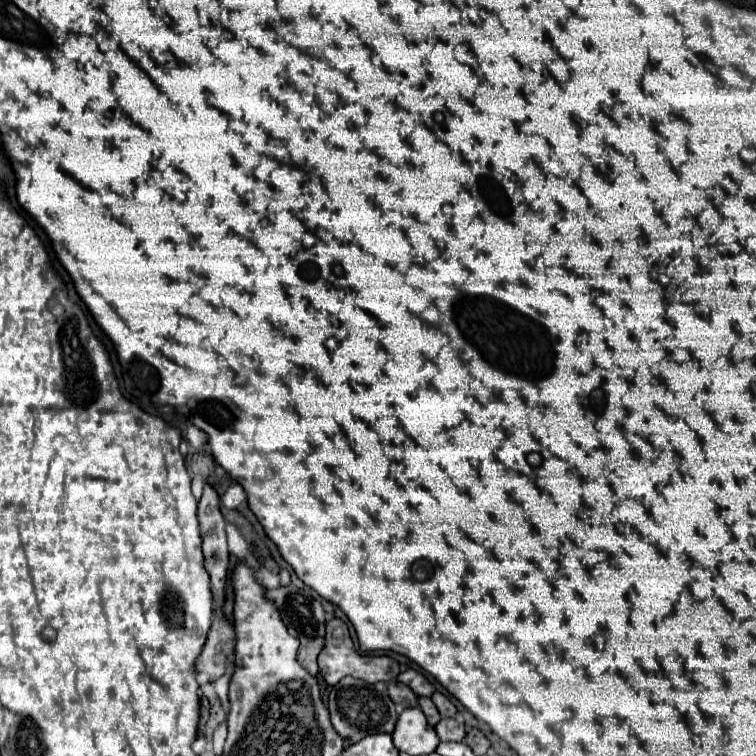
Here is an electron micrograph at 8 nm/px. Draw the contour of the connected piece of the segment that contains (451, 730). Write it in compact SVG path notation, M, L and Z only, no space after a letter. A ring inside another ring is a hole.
M442 718L436 726L436 732L438 732L440 740L452 740L452 742L462 742L466 736L464 722L460 722L456 718Z

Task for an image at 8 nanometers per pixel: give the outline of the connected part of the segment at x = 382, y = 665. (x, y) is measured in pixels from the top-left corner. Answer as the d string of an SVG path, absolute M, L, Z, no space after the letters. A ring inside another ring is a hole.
M334 618L326 624L326 646L318 656L318 664L320 664L320 674L322 674L322 678L328 686L336 686L344 676L354 676L354 678L360 678L364 682L374 684L374 682L380 682L380 680L382 682L392 682L400 674L398 662L388 658L388 656L358 654L352 648L352 640L348 636L348 626L340 618Z

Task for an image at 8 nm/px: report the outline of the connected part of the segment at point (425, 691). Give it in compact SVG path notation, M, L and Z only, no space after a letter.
M406 670L398 676L400 682L404 682L406 686L410 686L418 696L432 696L434 694L434 686L416 670Z

